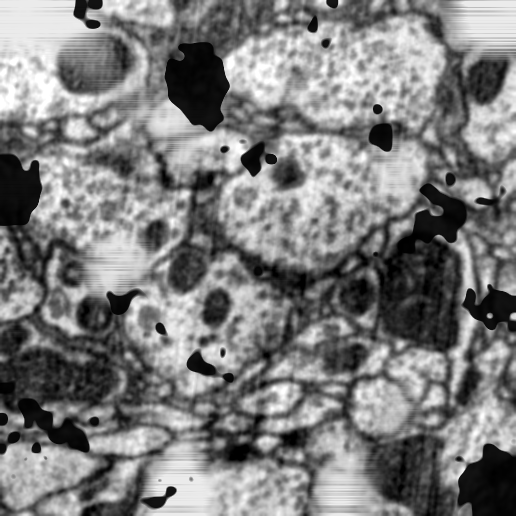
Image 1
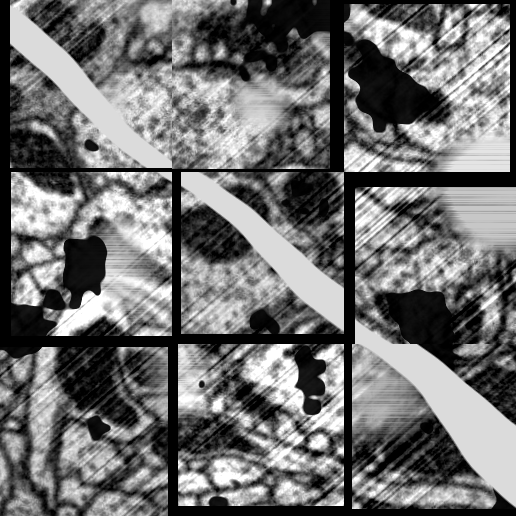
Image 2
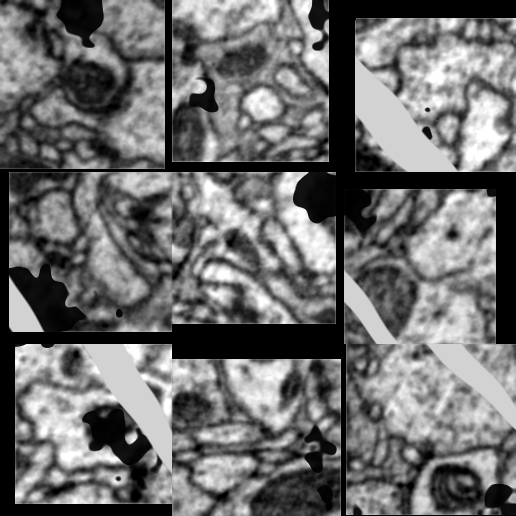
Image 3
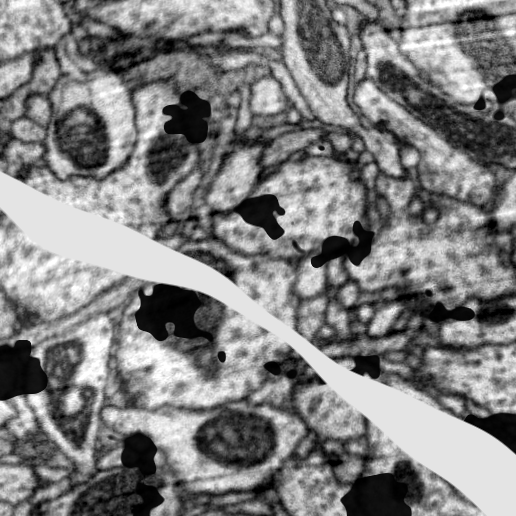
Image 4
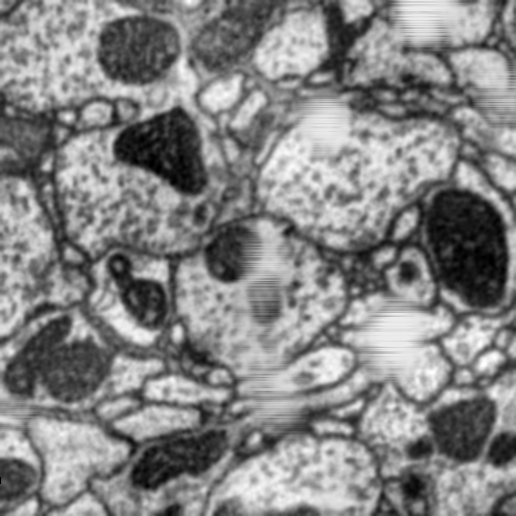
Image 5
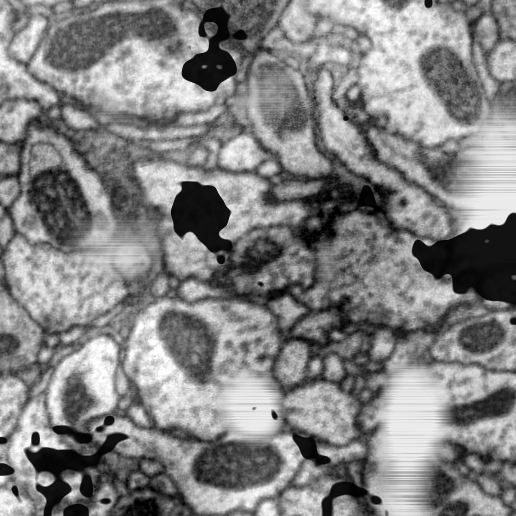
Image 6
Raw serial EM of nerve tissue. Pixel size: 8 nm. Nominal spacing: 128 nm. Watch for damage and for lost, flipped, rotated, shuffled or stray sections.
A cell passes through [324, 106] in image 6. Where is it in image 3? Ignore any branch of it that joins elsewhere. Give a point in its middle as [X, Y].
[145, 31]

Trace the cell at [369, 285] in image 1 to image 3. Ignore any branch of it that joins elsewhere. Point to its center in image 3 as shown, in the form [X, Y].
[109, 272]

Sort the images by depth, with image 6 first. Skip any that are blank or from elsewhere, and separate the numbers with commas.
6, 4, 3, 5, 1, 2

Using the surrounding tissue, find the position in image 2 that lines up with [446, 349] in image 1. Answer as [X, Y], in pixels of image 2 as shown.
[62, 441]

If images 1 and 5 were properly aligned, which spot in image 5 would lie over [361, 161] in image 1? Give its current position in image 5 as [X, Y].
[402, 128]

